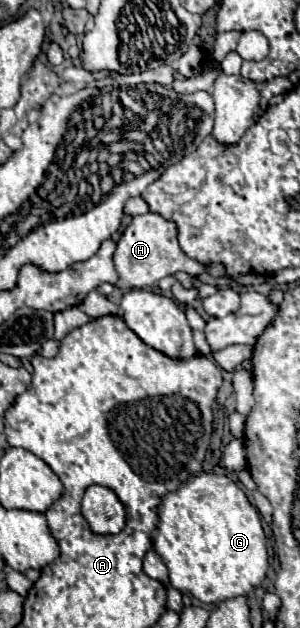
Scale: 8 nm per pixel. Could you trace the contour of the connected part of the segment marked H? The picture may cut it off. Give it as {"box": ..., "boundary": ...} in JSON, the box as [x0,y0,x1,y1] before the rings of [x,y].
{"box":[114,213,226,291],"boundary":[[[146,213],[146,215],[132,217],[132,221],[122,231],[122,235],[116,243],[114,267],[116,267],[116,273],[118,273],[118,281],[114,283],[114,287],[122,289],[122,291],[154,287],[162,277],[174,275],[178,271],[184,271],[184,273],[190,273],[190,275],[208,273],[212,277],[224,277],[226,275],[222,265],[202,265],[202,263],[186,257],[186,253],[182,253],[182,249],[178,245],[174,223],[166,221],[164,217],[158,217],[156,213]]]}

